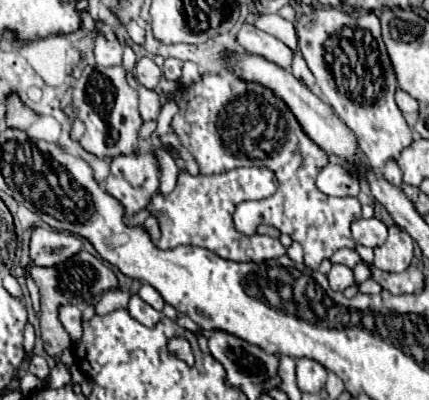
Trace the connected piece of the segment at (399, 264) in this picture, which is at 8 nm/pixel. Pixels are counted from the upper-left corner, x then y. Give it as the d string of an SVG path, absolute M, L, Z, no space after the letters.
M393 225L389 227L389 237L381 247L375 247L373 265L383 271L401 273L411 265L413 259L413 239L407 231Z

